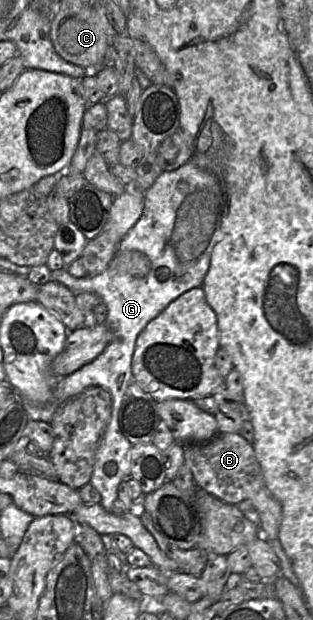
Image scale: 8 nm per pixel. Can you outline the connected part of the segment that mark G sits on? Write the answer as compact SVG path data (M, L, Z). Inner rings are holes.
M188 161L175 170L163 171L155 179L154 183L144 193L144 208L140 218L118 244L118 252L137 250L144 253L149 258L151 269L146 276L136 278L125 273L120 273L116 269L110 267L105 269L99 275L91 278L75 278L68 273L66 268L56 271L51 270L51 281L65 285L73 294L78 295L82 292L93 292L102 298L103 304L107 307L107 317L103 324L105 324L112 333L112 340L106 346L104 351L93 361L84 365L76 372L60 378L54 387L53 398L48 403L39 404L29 401L21 396L18 396L18 398L31 420L50 423L55 411L60 406L67 403L69 399L77 397L86 388L98 386L110 392L112 397L111 417L96 450L93 473L90 479L91 485L95 487L101 495L100 505L108 512L112 512L113 503L117 499L119 484L124 479L131 478L130 451L133 445L120 431L118 425L118 412L126 388L133 380L132 357L137 336L144 327L172 301L189 290L202 286L206 273L210 267L213 247L221 240L221 224L224 215L225 201L223 200L218 181L213 175ZM110 461L116 462L118 466L117 473L113 476L108 476L104 471L105 465Z

